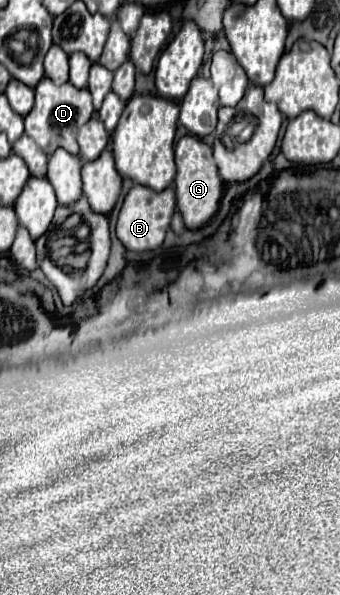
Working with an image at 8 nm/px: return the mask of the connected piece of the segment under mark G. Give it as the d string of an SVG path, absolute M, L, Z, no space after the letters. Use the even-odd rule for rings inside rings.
M183 136L175 148L175 164L177 164L177 176L175 176L177 208L183 216L185 226L189 230L197 230L205 226L211 220L211 216L217 212L223 194L223 180L217 174L213 150L195 136Z

